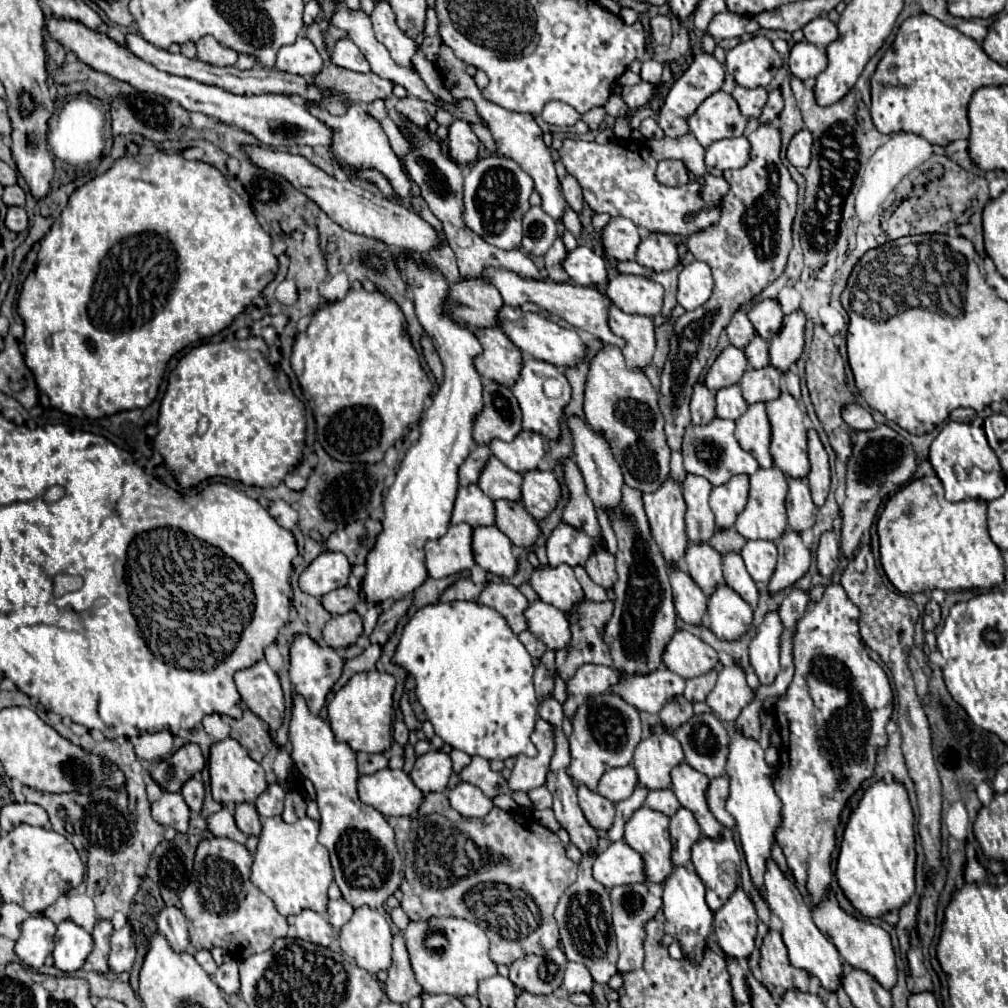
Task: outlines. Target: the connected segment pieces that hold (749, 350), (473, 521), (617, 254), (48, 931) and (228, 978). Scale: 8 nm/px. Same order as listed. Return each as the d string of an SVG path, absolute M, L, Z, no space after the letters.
M754 334L754 338L750 340L750 344L744 348L744 352L746 352L748 364L752 368L762 368L762 366L768 366L770 364L768 342L760 334Z
M468 484L458 488L452 524L466 522L470 526L490 526L494 524L494 502L478 488L478 484Z
M610 218L610 222L602 228L604 252L616 260L634 260L638 242L640 230L628 218Z
M32 914L28 920L22 922L22 932L16 940L18 958L30 968L40 968L46 956L54 950L54 934L56 924L50 918Z
M230 960L230 962L224 962L222 966L218 966L218 970L212 978L226 996L238 994L240 978L238 978L238 962L236 960Z

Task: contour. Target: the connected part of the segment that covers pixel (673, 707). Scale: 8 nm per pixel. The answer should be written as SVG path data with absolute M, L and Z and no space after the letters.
M680 694L664 704L660 710L660 720L664 726L670 726L670 730L676 730L682 722L686 722L686 718L690 718L690 714L694 714L692 704Z

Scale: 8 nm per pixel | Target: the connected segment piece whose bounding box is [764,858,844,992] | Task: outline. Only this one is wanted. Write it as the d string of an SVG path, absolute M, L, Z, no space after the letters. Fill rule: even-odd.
M770 858L766 862L766 874L764 874L764 898L772 910L772 914L776 914L782 920L782 938L784 944L788 948L790 954L790 962L796 968L804 968L808 974L820 978L822 986L826 986L828 990L836 990L840 986L840 978L844 972L840 954L836 950L836 946L814 926L812 918L810 918L810 908L808 904L802 900L798 888L794 886L792 880L786 878L786 874L778 868L778 864Z

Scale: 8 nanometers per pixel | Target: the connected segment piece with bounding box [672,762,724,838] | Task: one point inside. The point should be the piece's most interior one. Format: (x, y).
(687, 783)

